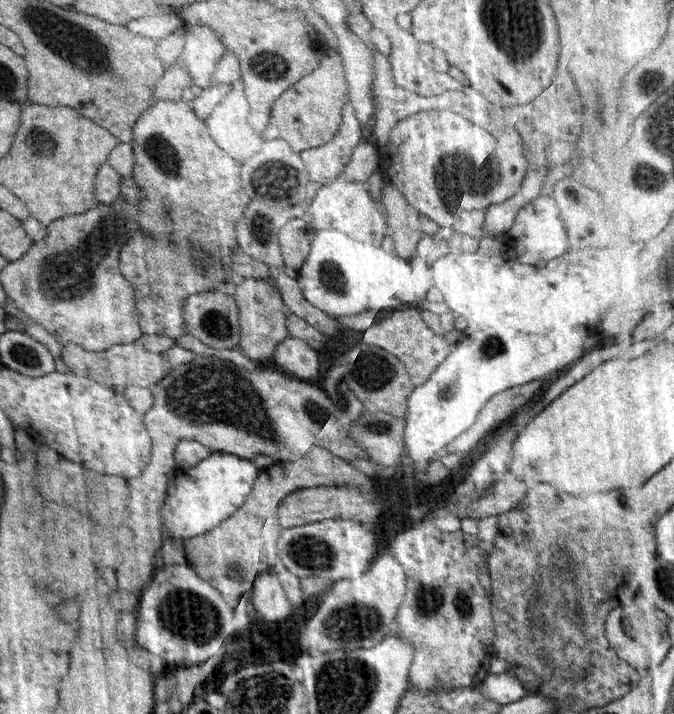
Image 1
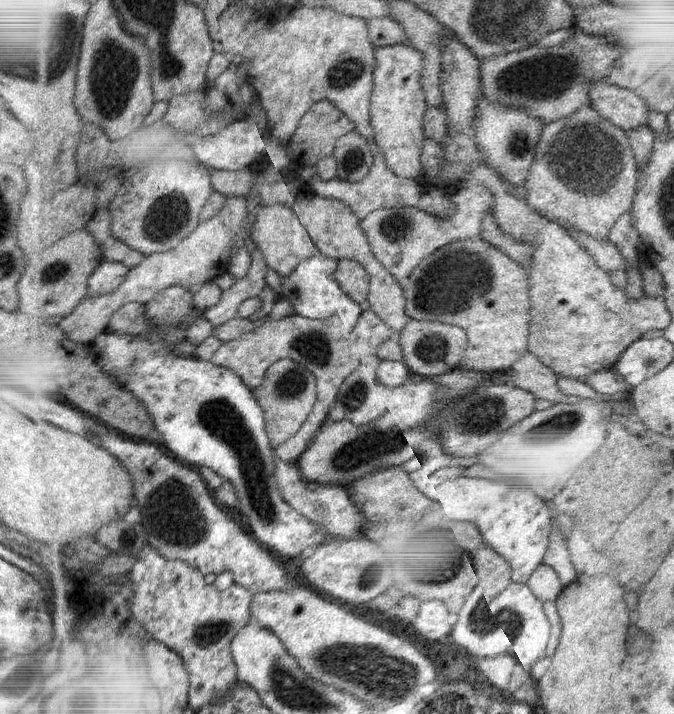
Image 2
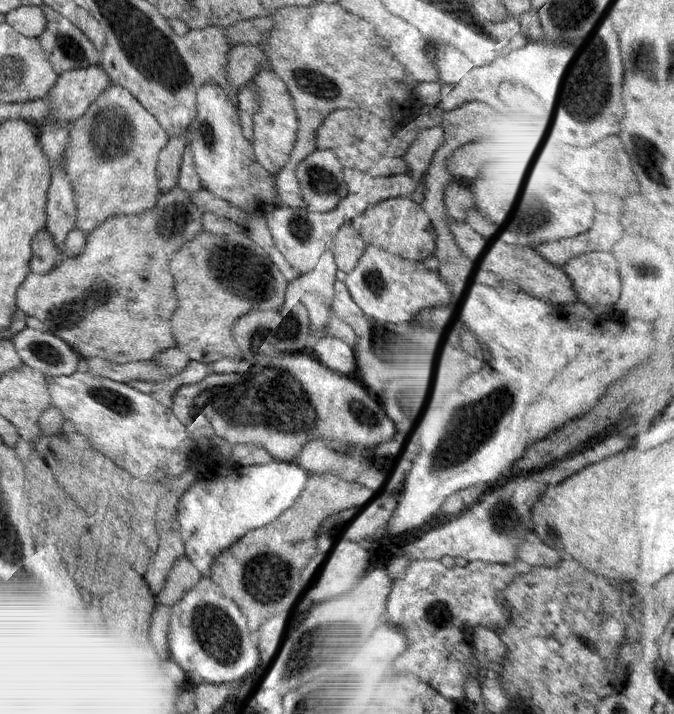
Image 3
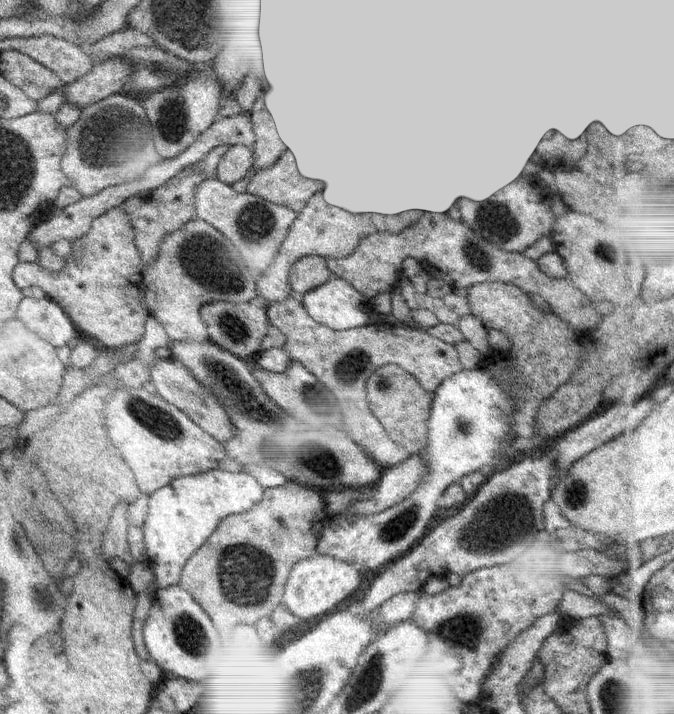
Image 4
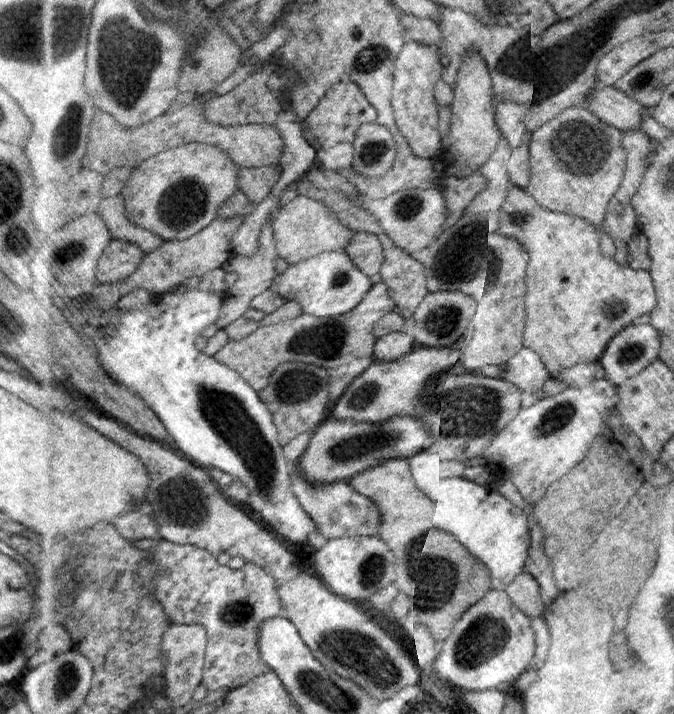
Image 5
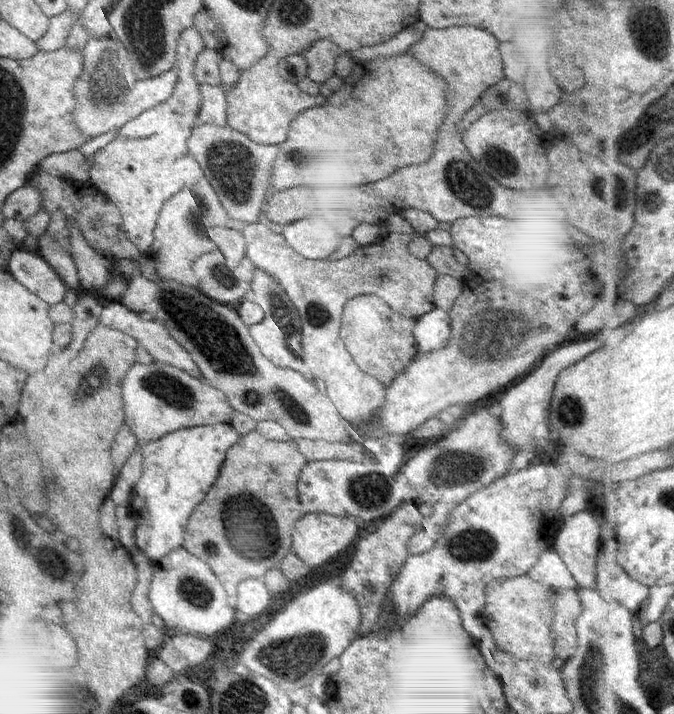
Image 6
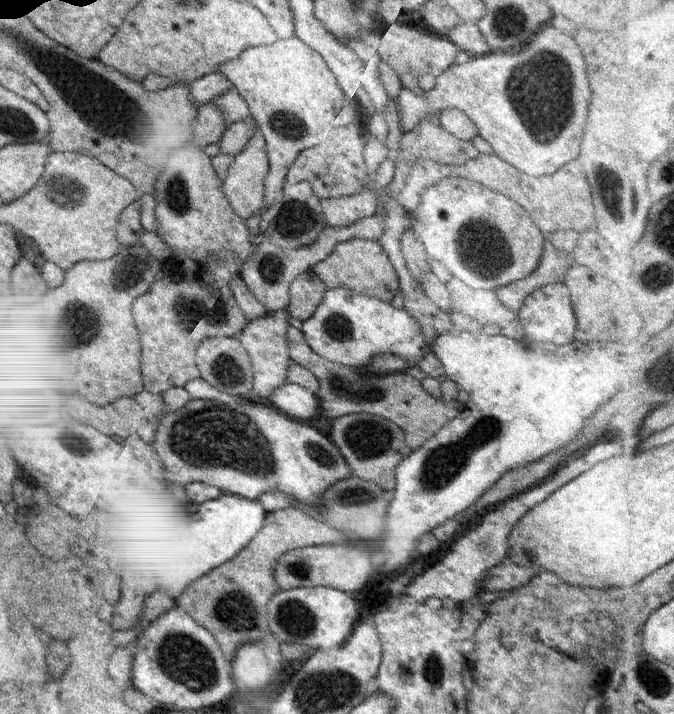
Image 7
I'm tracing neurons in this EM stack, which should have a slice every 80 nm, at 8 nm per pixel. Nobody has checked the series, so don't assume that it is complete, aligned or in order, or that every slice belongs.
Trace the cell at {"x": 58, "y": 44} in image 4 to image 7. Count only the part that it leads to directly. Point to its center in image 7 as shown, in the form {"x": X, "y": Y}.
{"x": 12, "y": 81}

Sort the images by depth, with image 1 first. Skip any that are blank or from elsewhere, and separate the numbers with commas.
1, 7, 3, 5, 2, 4, 6

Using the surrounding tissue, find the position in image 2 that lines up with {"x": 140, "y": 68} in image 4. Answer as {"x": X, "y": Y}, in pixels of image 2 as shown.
{"x": 558, "y": 72}

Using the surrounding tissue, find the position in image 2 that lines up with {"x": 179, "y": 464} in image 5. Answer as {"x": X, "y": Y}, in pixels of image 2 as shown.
{"x": 174, "y": 469}

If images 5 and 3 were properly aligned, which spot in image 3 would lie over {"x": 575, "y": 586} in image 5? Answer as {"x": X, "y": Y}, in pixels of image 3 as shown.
{"x": 131, "y": 568}

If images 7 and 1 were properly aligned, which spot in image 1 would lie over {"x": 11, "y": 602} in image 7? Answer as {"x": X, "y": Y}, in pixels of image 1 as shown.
{"x": 26, "y": 551}

